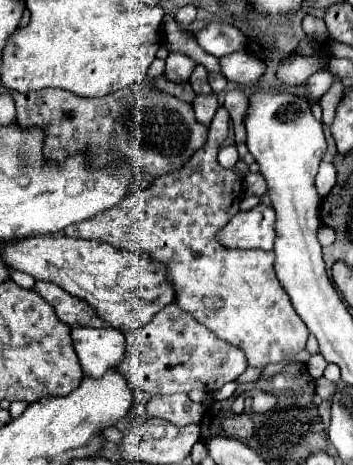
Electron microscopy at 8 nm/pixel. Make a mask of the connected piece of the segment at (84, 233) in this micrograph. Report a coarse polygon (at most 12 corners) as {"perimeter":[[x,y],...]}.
{"perimeter":[[207,145],[75,239],[147,253],[177,307],[249,367],[303,351],[309,329],[273,253],[229,249],[243,181]]}

